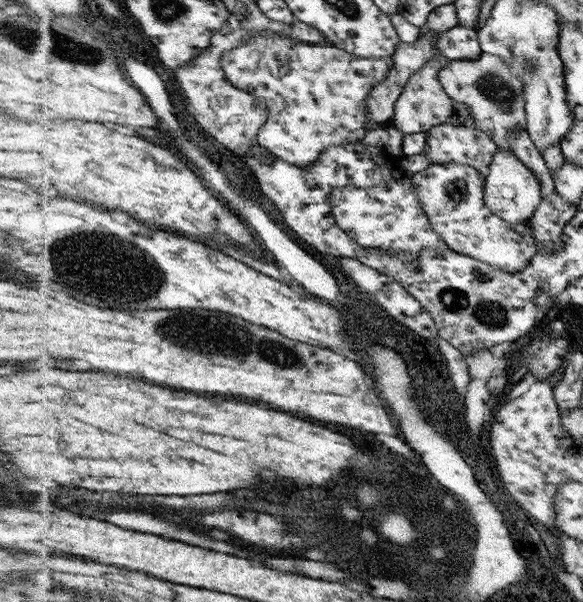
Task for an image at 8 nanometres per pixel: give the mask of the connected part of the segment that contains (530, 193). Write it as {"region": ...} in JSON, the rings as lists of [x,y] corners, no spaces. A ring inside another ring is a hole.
{"region":[[[512,150],[498,151],[493,156],[493,161],[488,165],[484,184],[483,198],[487,206],[500,218],[507,219],[512,224],[531,219],[538,205],[543,201],[541,184],[536,175],[528,166],[524,166]]]}

